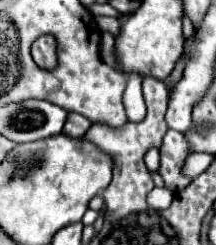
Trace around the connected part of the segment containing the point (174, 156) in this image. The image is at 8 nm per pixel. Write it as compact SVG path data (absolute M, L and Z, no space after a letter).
M167 130L165 138L163 138L163 144L159 148L159 154L161 154L159 174L165 182L165 186L171 192L181 190L183 186L187 186L187 182L191 182L191 180L181 176L183 160L189 154L189 146L187 146L187 140L183 138L183 134L175 132L175 130Z

